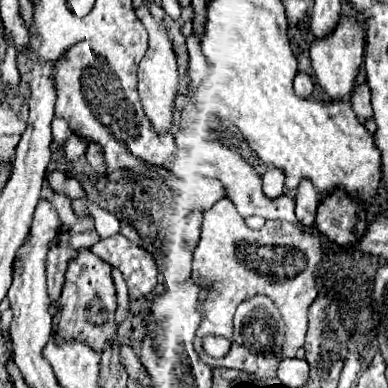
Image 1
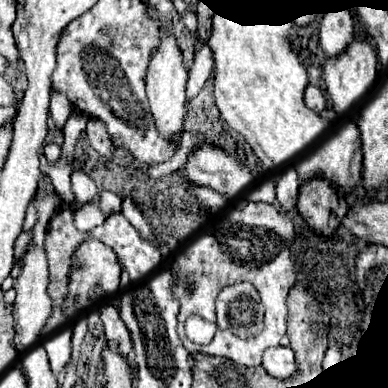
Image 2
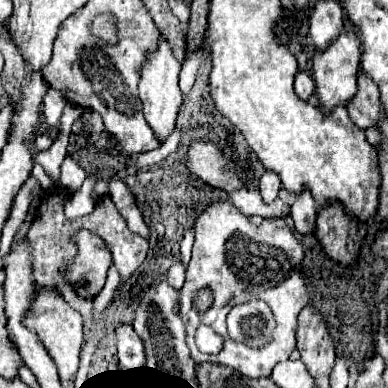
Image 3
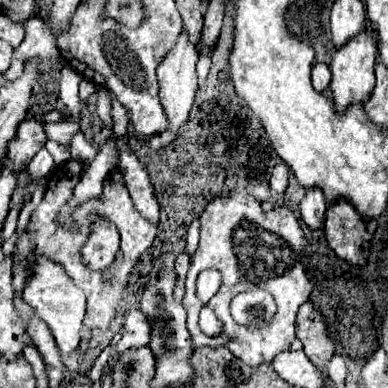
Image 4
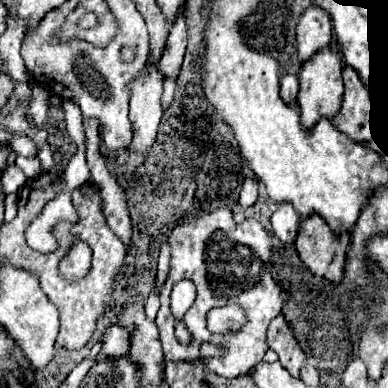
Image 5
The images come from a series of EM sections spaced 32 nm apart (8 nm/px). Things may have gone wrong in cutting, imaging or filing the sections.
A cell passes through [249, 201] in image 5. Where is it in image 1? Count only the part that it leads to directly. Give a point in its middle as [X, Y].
[273, 182]

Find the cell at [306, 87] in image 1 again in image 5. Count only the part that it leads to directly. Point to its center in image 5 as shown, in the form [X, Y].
[289, 86]

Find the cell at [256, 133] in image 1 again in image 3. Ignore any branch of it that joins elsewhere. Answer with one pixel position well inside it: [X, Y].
[252, 76]

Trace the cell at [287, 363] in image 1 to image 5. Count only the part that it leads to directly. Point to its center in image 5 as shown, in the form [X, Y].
[272, 379]

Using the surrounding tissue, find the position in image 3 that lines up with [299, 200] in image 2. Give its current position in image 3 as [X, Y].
[316, 219]

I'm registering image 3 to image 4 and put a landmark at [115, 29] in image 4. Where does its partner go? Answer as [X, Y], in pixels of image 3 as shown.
[96, 51]

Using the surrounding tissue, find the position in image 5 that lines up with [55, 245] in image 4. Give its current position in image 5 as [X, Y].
[27, 263]

